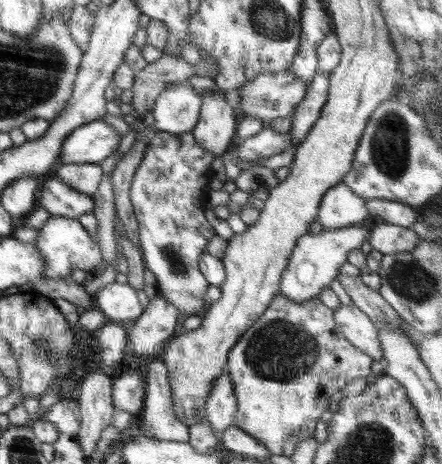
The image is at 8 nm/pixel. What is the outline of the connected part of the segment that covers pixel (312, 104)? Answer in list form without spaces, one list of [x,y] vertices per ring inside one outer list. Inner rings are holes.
[[[317,72],[309,83],[304,99],[300,101],[293,114],[293,125],[287,131],[293,143],[299,143],[312,129],[314,122],[322,114],[329,90],[329,74]]]

